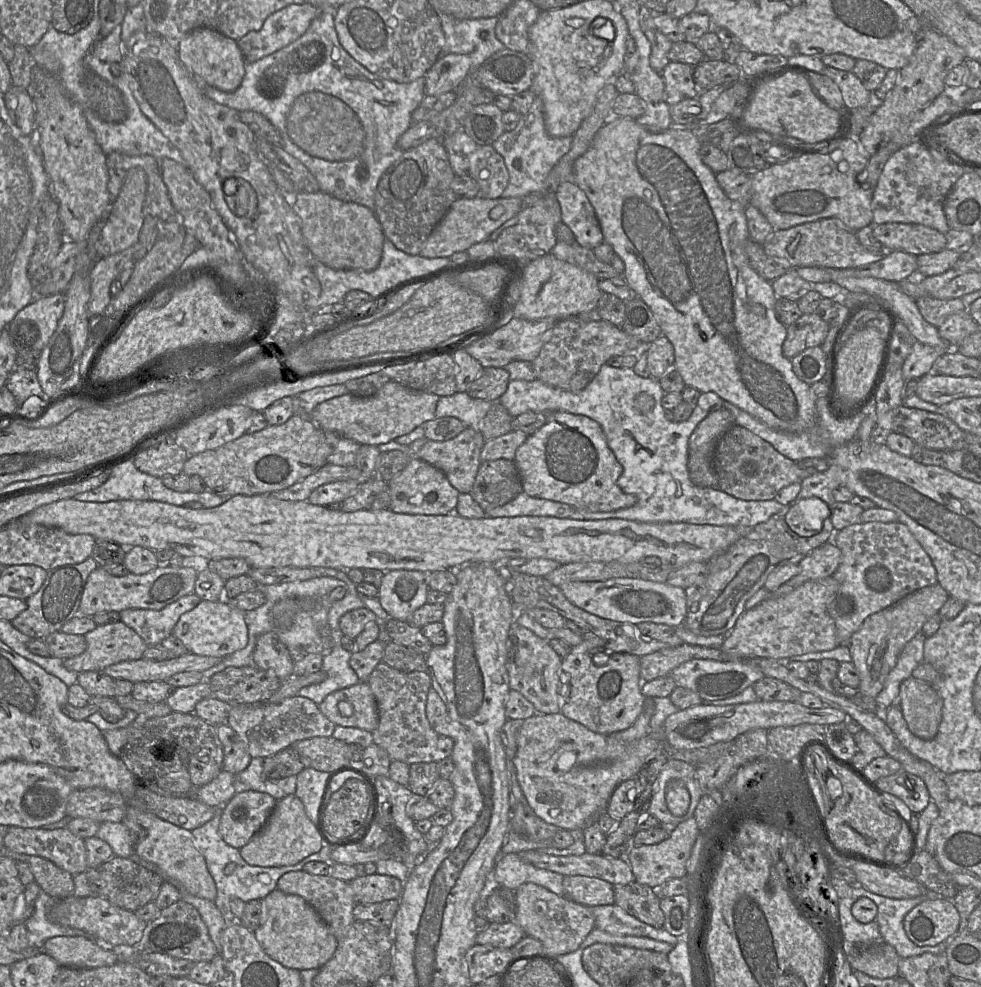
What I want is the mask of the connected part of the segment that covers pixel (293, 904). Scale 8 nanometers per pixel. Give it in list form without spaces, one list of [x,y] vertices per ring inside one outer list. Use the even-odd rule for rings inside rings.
[[[279,889],[263,899],[260,926],[254,934],[269,957],[287,968],[298,970],[321,968],[333,957],[338,945],[337,938],[309,903]]]

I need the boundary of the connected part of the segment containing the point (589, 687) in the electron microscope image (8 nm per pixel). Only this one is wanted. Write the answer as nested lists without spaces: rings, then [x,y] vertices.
[[[588,632],[583,635],[583,641],[572,647],[570,653],[562,660],[561,669],[569,675],[569,698],[562,702],[561,714],[568,719],[582,724],[592,732],[611,735],[630,728],[643,711],[646,697],[641,692],[640,657],[629,653],[613,653],[605,665],[594,663],[592,655],[603,651],[606,641],[589,639]]]

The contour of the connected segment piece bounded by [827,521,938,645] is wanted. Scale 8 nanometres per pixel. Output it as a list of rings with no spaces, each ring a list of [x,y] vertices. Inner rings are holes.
[[[901,522],[856,523],[833,534],[842,558],[832,577],[838,583],[827,610],[835,622],[838,645],[849,644],[864,620],[908,594],[938,583],[931,558],[909,528]]]

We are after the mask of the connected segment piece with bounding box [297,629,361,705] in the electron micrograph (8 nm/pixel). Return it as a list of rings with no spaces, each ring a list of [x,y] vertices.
[[[330,629],[329,632],[325,632],[325,652],[321,670],[326,673],[326,679],[302,688],[297,694],[311,699],[318,705],[329,694],[361,682],[349,664],[351,652],[346,651],[339,643],[332,647]]]

